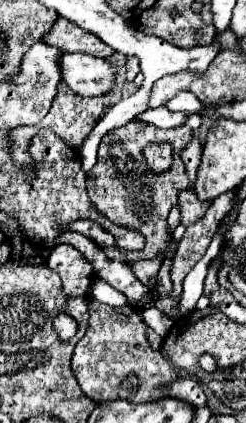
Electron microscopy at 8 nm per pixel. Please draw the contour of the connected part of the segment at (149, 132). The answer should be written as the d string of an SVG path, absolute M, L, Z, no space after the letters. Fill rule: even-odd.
M131 121L123 127L117 127L115 131L109 131L103 137L103 141L99 145L97 163L87 173L87 195L89 195L93 207L101 215L105 215L109 221L113 221L115 225L139 231L145 237L145 249L143 251L121 253L113 245L113 237L101 237L101 233L97 233L97 225L91 223L91 221L85 221L85 219L67 223L63 229L83 233L91 241L95 241L109 259L121 261L121 263L127 263L127 265L135 263L135 261L141 261L141 259L153 259L159 253L163 253L163 257L175 253L179 243L167 231L169 229L167 227L167 215L169 215L171 207L177 203L179 191L189 189L189 179L187 179L183 161L179 159L179 149L183 145L187 145L191 141L191 137L193 137L193 131L187 125L175 127L175 129L157 129L157 127L147 125L147 123ZM163 141L173 147L173 165L171 165L169 171L165 171L165 175L155 175L153 171L147 171L143 151L145 151L147 145L163 143Z

